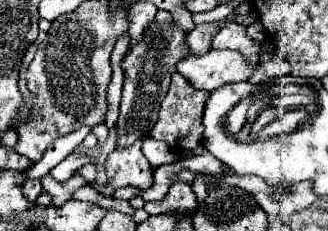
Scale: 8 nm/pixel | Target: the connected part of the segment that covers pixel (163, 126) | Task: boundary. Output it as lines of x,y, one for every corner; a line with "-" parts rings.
174,73
172,75
172,83
168,89
168,95
164,97
160,111
158,111
158,121
150,131
150,137
164,141
168,147
172,149
190,149
190,147
198,147
202,143
202,115
204,115
204,103
208,99
210,93
206,91
198,91
194,87
190,87
190,83
180,75

